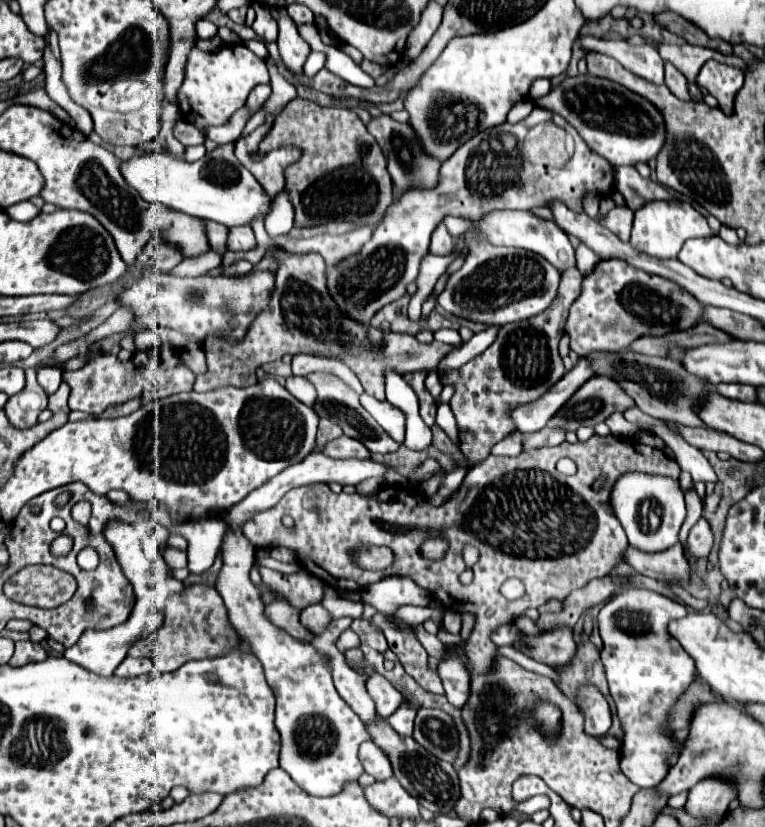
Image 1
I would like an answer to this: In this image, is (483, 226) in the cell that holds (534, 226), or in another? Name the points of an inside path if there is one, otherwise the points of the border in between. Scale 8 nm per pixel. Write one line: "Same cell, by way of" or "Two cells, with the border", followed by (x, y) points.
Same cell, by way of (511, 222)

